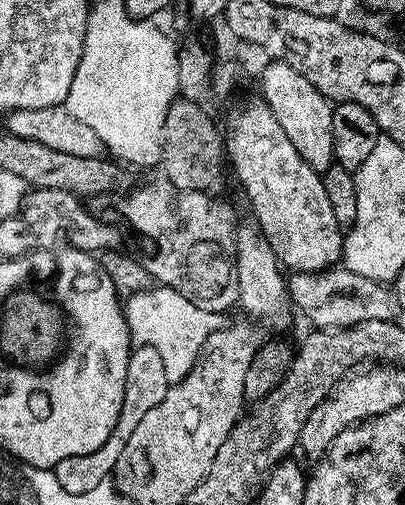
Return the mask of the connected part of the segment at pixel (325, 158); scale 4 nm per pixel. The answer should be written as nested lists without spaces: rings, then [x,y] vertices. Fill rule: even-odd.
[[[273,59],[261,69],[261,93],[260,96],[269,104],[275,119],[279,119],[279,127],[291,139],[291,144],[295,151],[315,170],[316,173],[324,173],[333,160],[333,128],[331,119],[333,118],[333,105],[329,98],[324,97],[295,67],[287,63]]]

